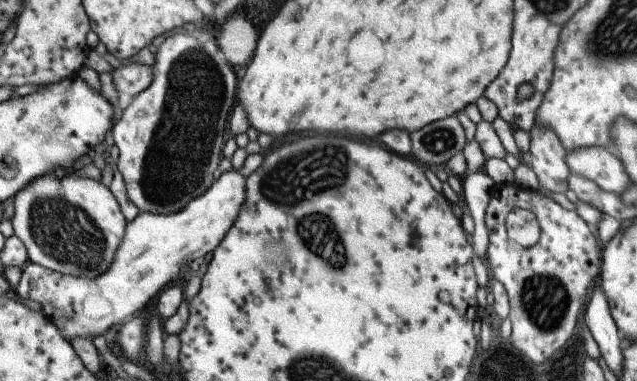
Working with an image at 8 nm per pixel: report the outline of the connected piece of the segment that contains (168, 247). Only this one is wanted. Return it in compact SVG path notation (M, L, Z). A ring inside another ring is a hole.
M231 168L220 173L202 195L188 201L180 211L170 215L139 213L127 222L108 271L92 278L76 277L50 271L28 260L21 268L16 293L20 299L38 302L38 313L52 321L64 341L71 343L75 338L92 341L116 323L140 313L142 305L146 305L158 289L168 285L180 267L192 261L199 263L203 255L213 252L236 219L242 203L244 177Z

